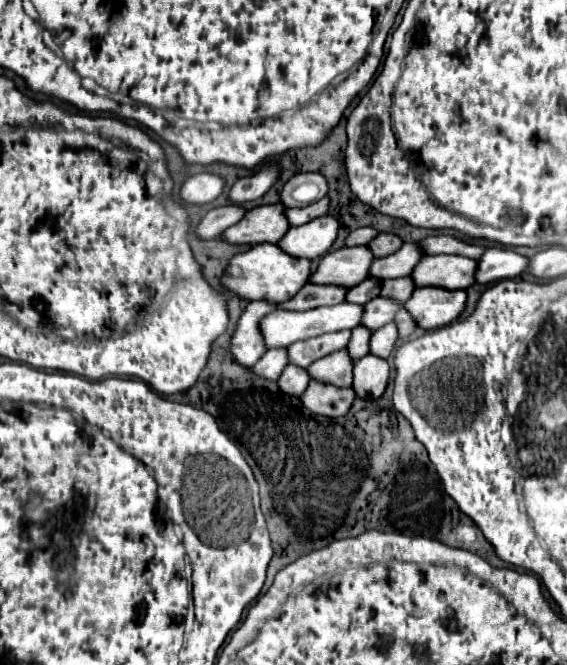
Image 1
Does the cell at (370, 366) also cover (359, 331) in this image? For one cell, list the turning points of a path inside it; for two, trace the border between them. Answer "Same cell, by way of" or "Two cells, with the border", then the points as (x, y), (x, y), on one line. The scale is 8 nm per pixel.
Two cells, with the border (355, 361), (358, 361), (360, 358), (363, 358), (364, 356), (367, 356), (370, 353)

